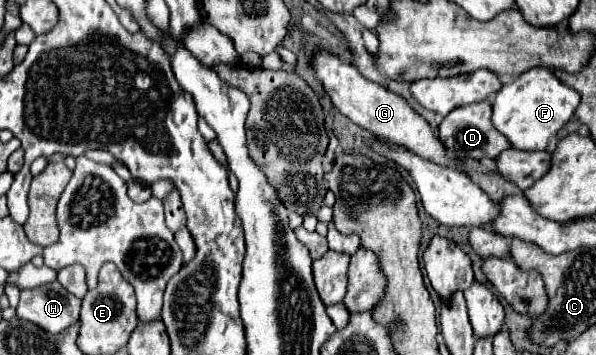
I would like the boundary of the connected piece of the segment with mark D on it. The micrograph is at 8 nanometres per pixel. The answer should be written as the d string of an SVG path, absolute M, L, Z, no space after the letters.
M480 101L470 107L456 107L454 111L450 111L450 115L444 117L444 121L438 127L438 135L452 157L494 161L496 155L500 155L510 147L510 141L500 131L494 131L494 125L490 123L490 115L492 115L492 103Z

